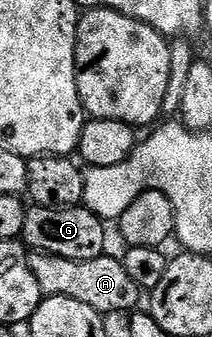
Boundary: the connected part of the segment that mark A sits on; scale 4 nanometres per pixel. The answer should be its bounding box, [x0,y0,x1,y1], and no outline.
[29,252,143,316]

